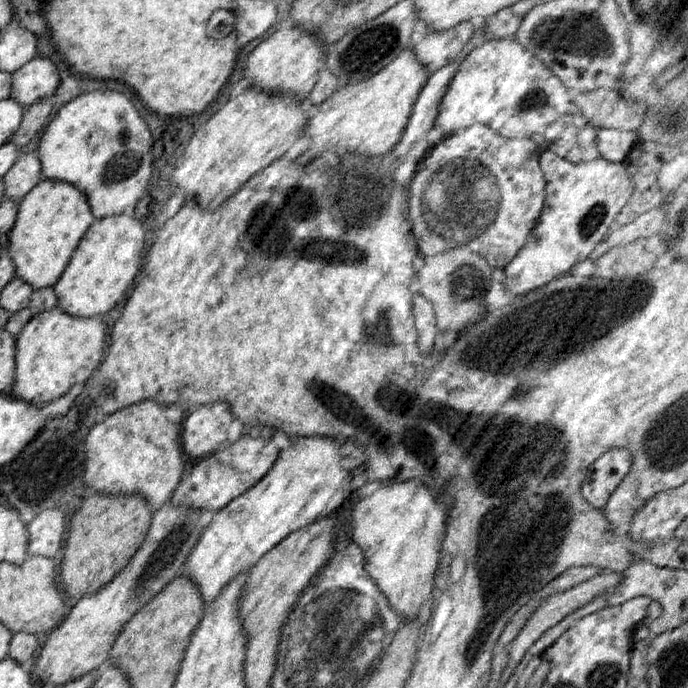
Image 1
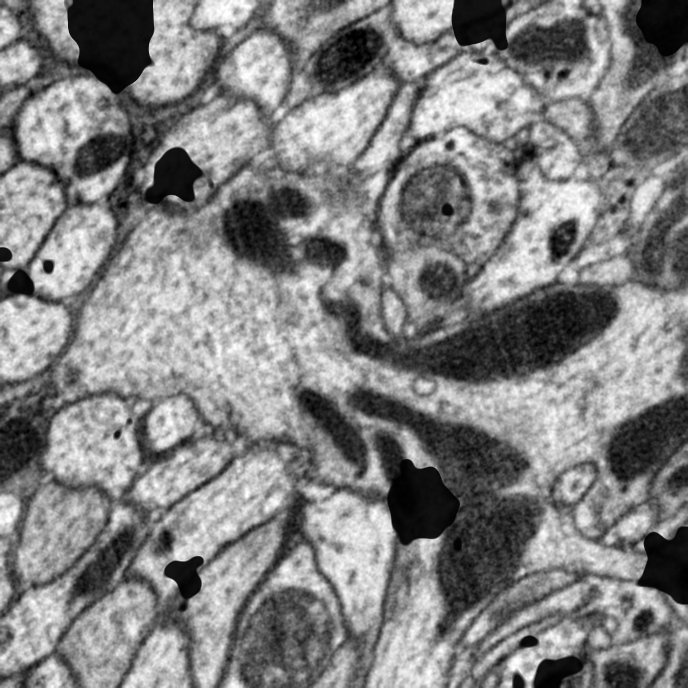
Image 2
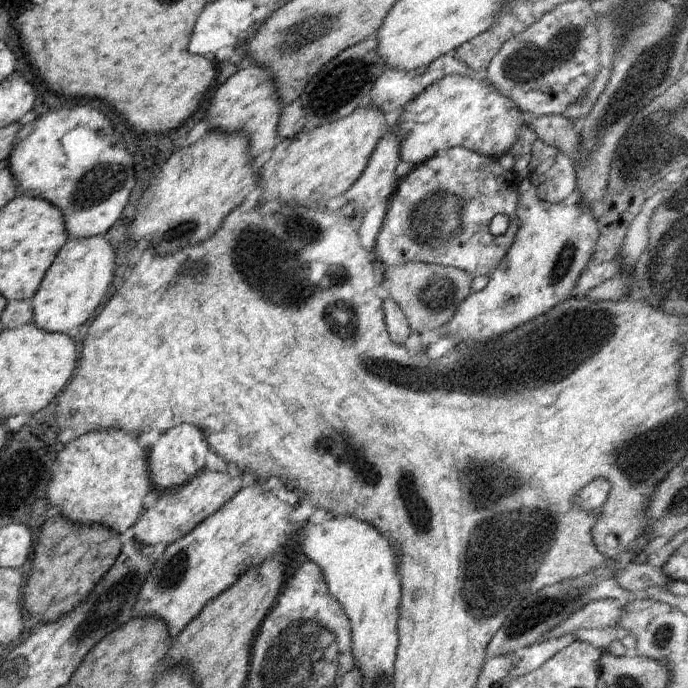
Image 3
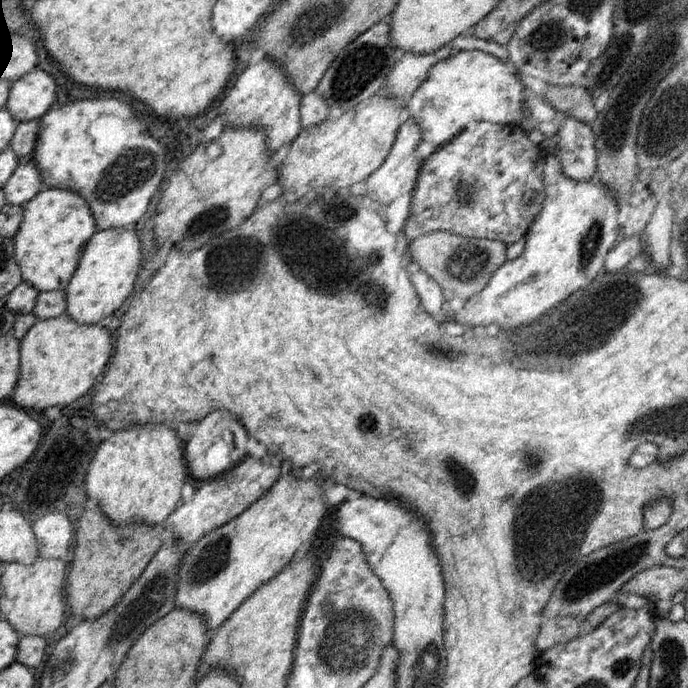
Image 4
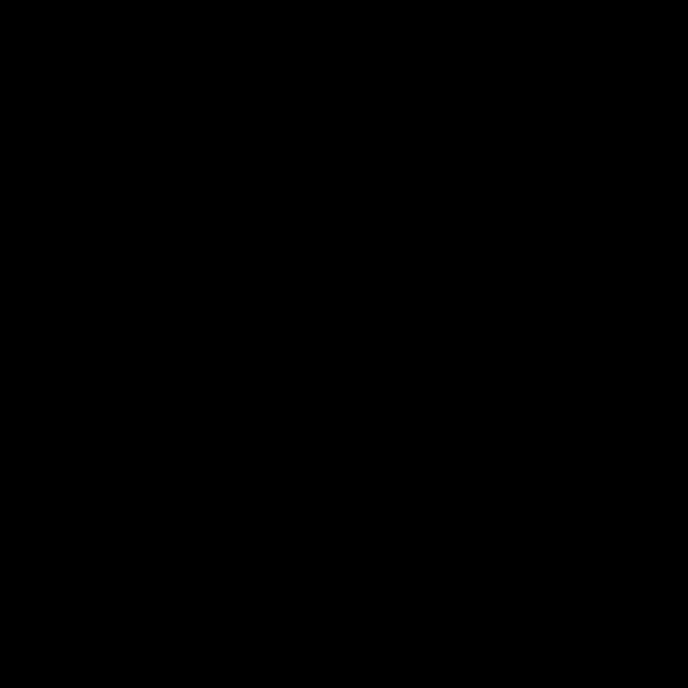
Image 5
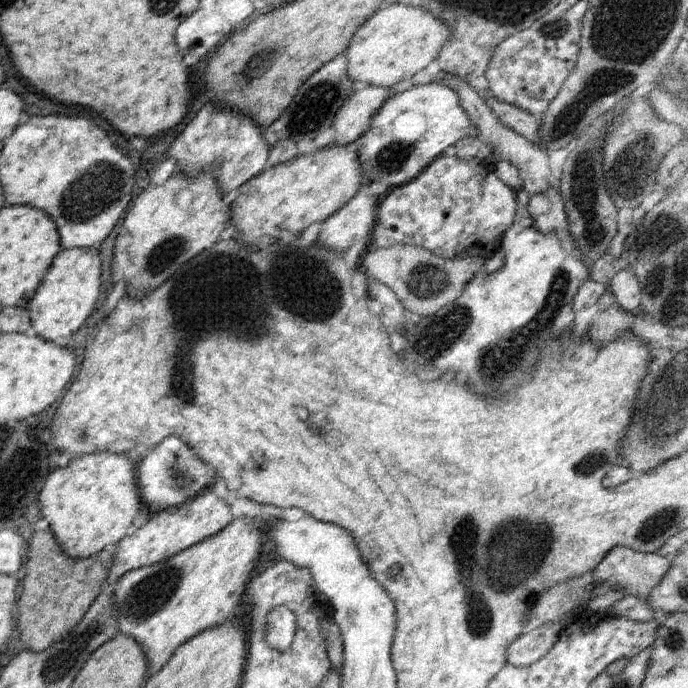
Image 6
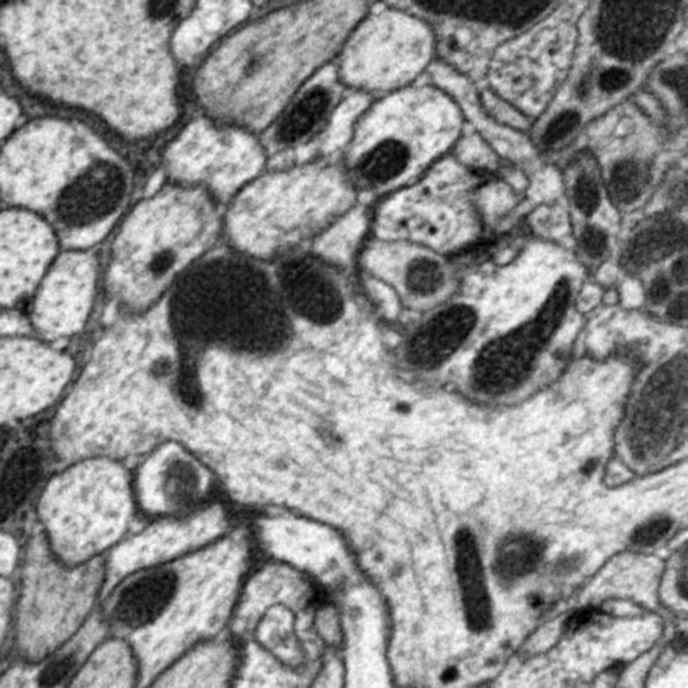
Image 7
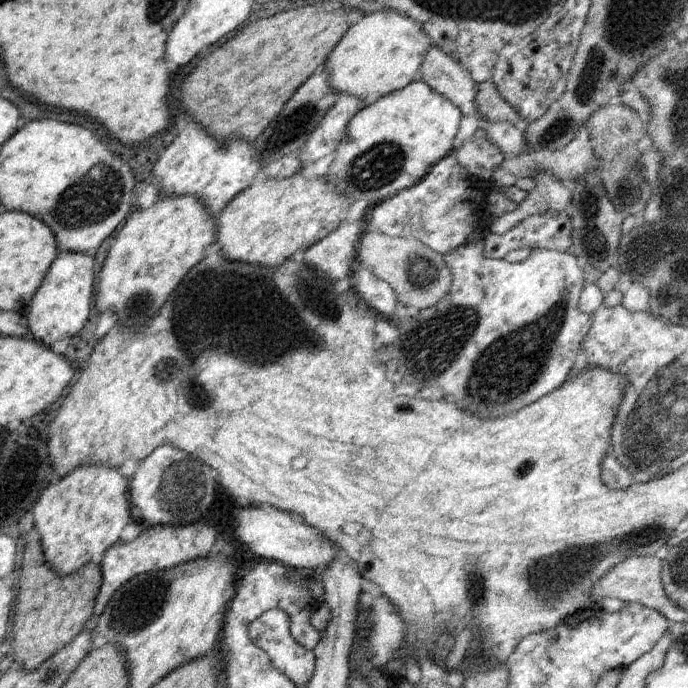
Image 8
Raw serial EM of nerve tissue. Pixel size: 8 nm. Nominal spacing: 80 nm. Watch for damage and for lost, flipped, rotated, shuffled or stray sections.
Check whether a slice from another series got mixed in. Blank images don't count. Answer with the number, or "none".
none

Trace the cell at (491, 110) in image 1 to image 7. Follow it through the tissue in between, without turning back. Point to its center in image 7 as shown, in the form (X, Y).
(394, 145)

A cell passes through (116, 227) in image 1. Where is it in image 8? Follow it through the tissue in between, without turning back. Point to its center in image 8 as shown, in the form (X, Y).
(61, 307)

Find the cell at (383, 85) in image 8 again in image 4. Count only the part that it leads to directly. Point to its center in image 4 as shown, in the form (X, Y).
(437, 9)

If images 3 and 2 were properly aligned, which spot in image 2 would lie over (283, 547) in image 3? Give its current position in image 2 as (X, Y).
(271, 524)

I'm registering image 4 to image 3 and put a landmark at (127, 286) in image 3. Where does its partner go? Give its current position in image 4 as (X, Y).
(160, 271)

